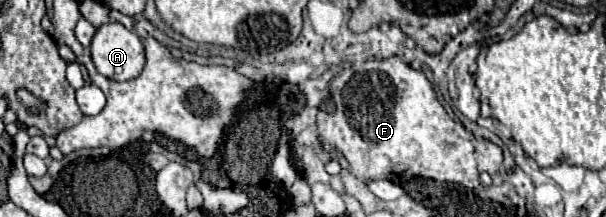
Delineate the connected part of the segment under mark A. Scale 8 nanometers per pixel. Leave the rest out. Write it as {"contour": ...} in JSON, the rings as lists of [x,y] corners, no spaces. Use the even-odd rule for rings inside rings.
{"contour":[[[120,22],[102,24],[96,30],[90,56],[102,76],[120,82],[136,78],[146,64],[140,38]]]}

